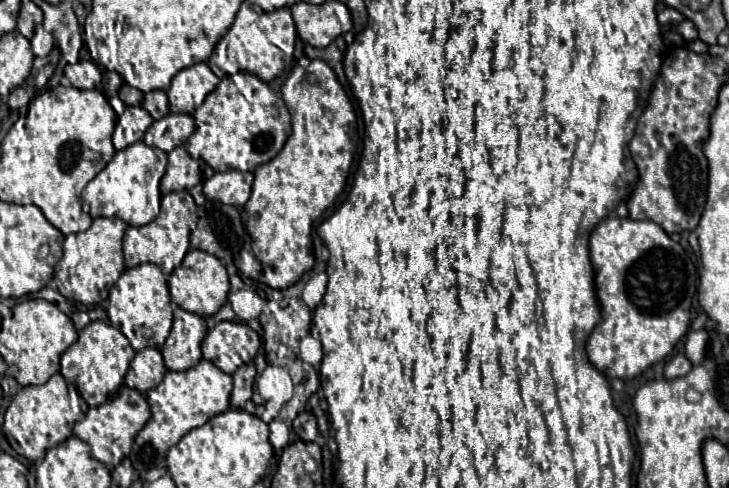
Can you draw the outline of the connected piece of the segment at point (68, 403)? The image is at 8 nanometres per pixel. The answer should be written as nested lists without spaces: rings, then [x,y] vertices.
[[[53,374],[49,382],[41,386],[25,386],[11,400],[4,415],[5,436],[17,454],[29,460],[41,460],[49,448],[63,444],[73,434],[73,424],[82,420],[89,406],[76,387],[68,390],[68,383],[61,374]]]

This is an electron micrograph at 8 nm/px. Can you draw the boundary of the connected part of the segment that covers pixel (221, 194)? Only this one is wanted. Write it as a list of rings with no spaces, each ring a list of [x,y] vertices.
[[[239,170],[217,172],[209,180],[205,180],[203,194],[209,200],[217,200],[241,208],[251,196],[251,184],[253,184],[251,172],[239,172]]]

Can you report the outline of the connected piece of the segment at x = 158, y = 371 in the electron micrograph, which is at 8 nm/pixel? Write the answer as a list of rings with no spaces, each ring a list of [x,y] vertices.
[[[147,348],[137,352],[129,368],[125,376],[125,385],[141,394],[153,390],[167,372],[159,348]]]

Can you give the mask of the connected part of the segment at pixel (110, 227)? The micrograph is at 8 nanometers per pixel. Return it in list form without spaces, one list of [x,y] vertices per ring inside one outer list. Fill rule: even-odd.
[[[95,218],[91,228],[79,234],[71,234],[63,242],[63,258],[55,268],[57,290],[73,302],[99,304],[109,296],[111,286],[119,280],[125,270],[121,240],[127,224],[121,218]]]

